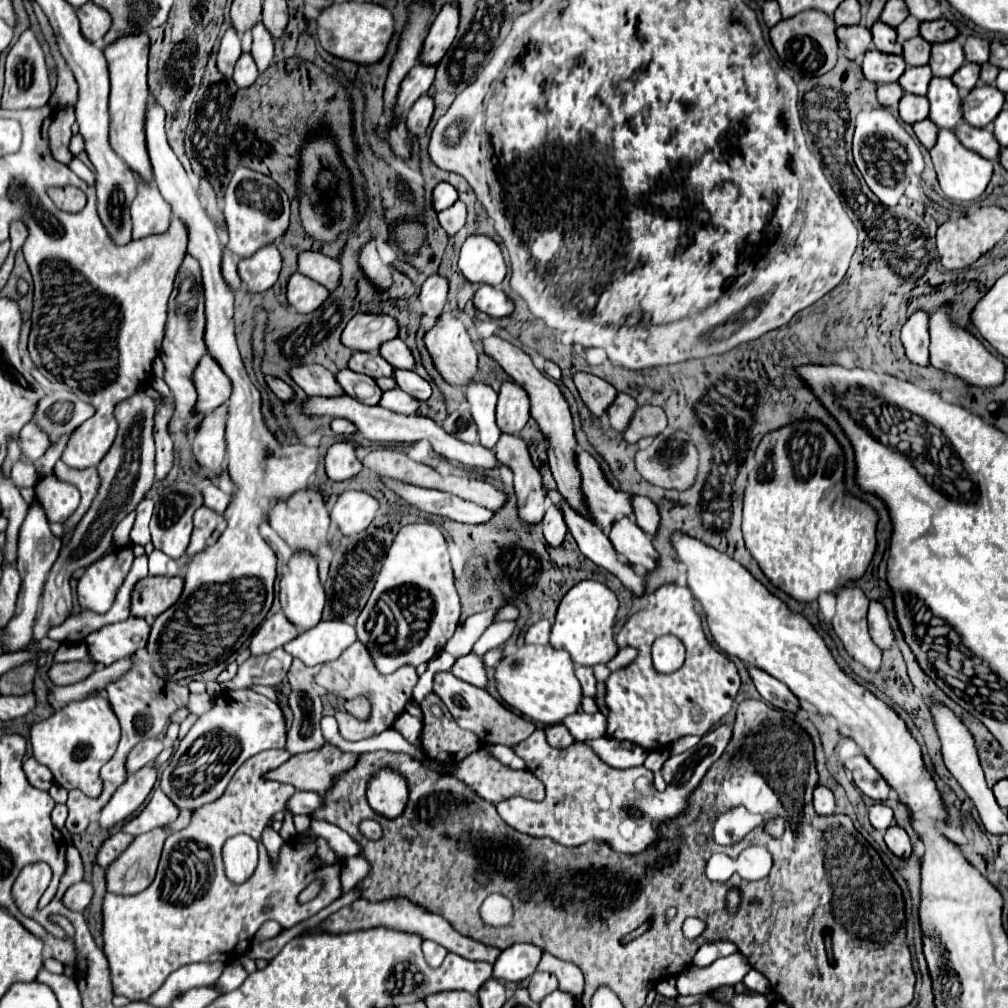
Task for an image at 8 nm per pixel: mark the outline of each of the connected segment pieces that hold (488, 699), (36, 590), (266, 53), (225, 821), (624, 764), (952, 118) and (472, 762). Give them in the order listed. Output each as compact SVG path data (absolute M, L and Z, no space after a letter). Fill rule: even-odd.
M436 673L434 675L434 693L440 695L440 699L446 703L446 707L450 709L456 723L462 729L474 731L482 743L502 743L506 747L514 747L516 743L526 739L536 729L536 725L532 721L528 721L528 719L512 713L510 709L506 709L488 691L478 689L470 683L464 683L458 677L454 677L452 673Z
M34 499L30 503L30 509L28 509L28 515L20 527L20 533L18 533L18 559L16 559L16 567L22 575L22 589L18 593L18 601L16 601L16 613L14 617L8 621L6 625L6 645L4 645L4 651L18 651L22 647L26 647L32 639L32 625L34 625L34 619L36 619L36 613L38 613L38 605L40 605L40 595L42 595L42 589L44 589L44 583L46 583L46 577L48 577L48 571L50 567L54 565L56 557L58 557L58 551L62 547L62 541L58 537L52 535L50 531L50 523L46 519L46 511L42 507L42 503L38 503L38 499Z
M258 23L252 29L252 35L254 35L252 57L258 67L258 73L262 73L262 71L266 71L266 67L270 67L270 63L274 59L274 41L262 23Z
M262 751L262 753L254 755L252 759L248 759L236 771L236 775L228 783L228 789L224 791L224 795L220 799L196 809L192 813L188 827L168 835L156 879L152 881L152 885L148 889L144 889L136 895L128 895L128 897L106 893L104 905L102 905L102 937L104 937L102 949L108 959L114 995L124 995L130 1001L142 1001L142 999L150 997L156 989L160 989L160 985L166 981L166 977L182 965L200 963L200 961L230 963L246 953L254 933L260 929L260 925L264 921L272 919L272 921L278 921L284 929L290 929L290 927L310 919L312 915L316 915L318 911L322 911L324 907L328 907L332 901L336 901L340 897L340 893L342 893L340 891L340 859L336 857L336 853L328 847L328 843L322 837L314 839L310 845L296 845L294 841L288 841L282 847L282 861L278 863L278 867L272 867L266 847L262 845L260 837L262 837L262 831L269 818L277 812L284 811L288 799L295 792L292 785L268 781L268 779L264 779L262 773L280 767L288 757L290 757L288 751ZM236 833L246 833L246 835L254 837L258 841L258 849L260 849L260 863L258 863L254 875L242 885L228 881L228 877L224 875L222 853L220 853L224 841L234 837ZM314 879L324 881L322 893L316 899L312 899L310 903L298 903L300 891Z
M602 737L602 739L592 739L592 741L586 741L594 753L610 767L614 769L628 769L628 767L638 767L638 765L644 765L646 761L646 755L648 751L634 745L634 743L628 743L628 741L618 741L618 739L608 739L608 737Z
M934 77L930 81L928 99L930 99L930 121L940 129L942 127L954 129L962 119L962 99L952 79Z
M478 749L472 755L468 755L464 761L460 761L454 777L460 779L460 781L464 781L466 785L470 785L482 799L486 799L486 801L490 801L494 805L498 801L504 801L504 799L516 797L516 795L526 797L526 799L532 799L532 801L542 801L546 797L544 783L540 779L536 779L530 771L514 771L514 769L502 765L486 749Z

